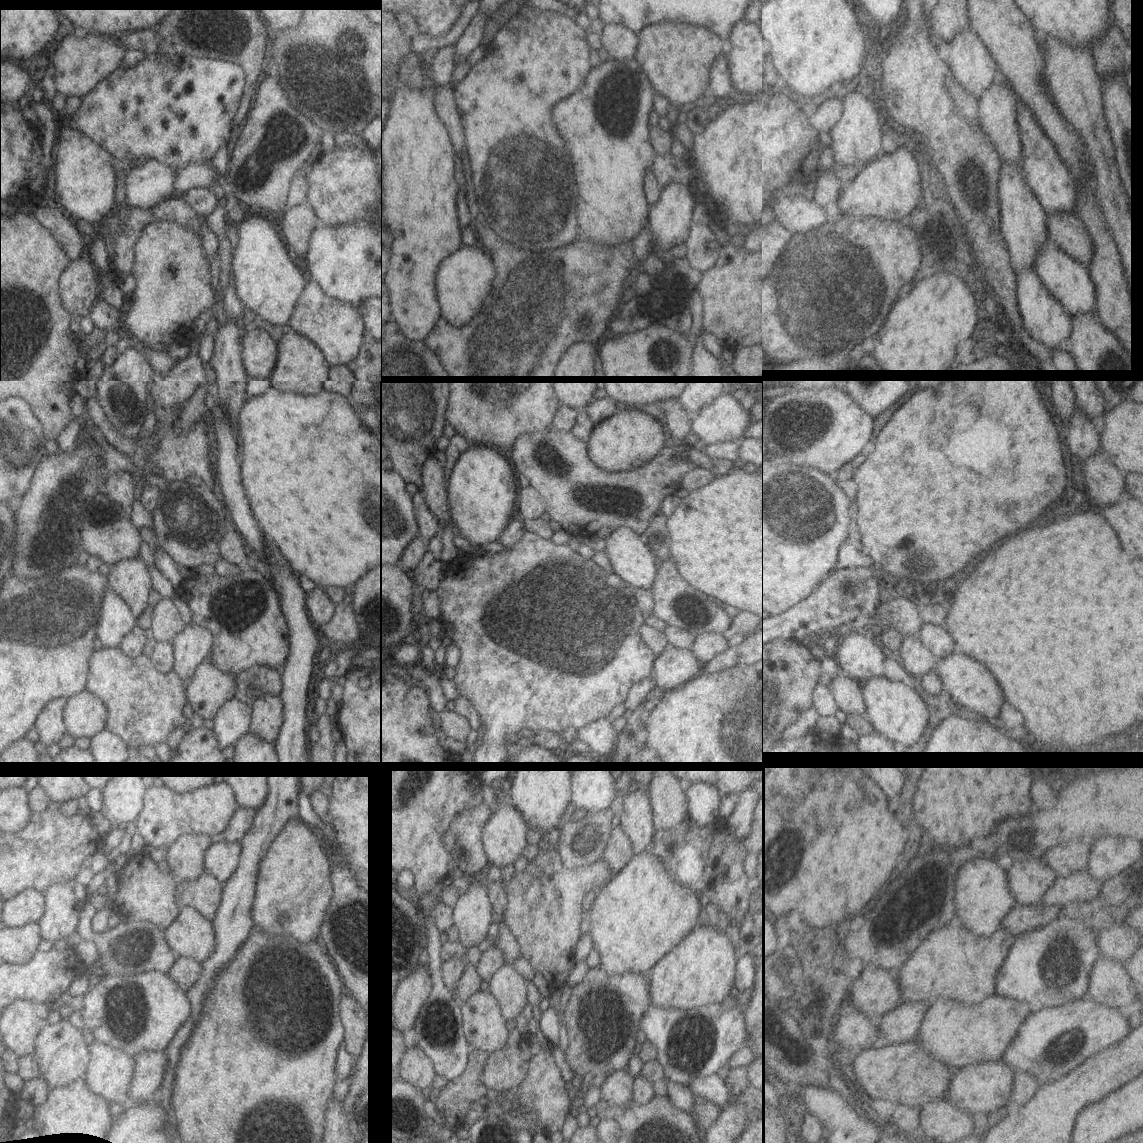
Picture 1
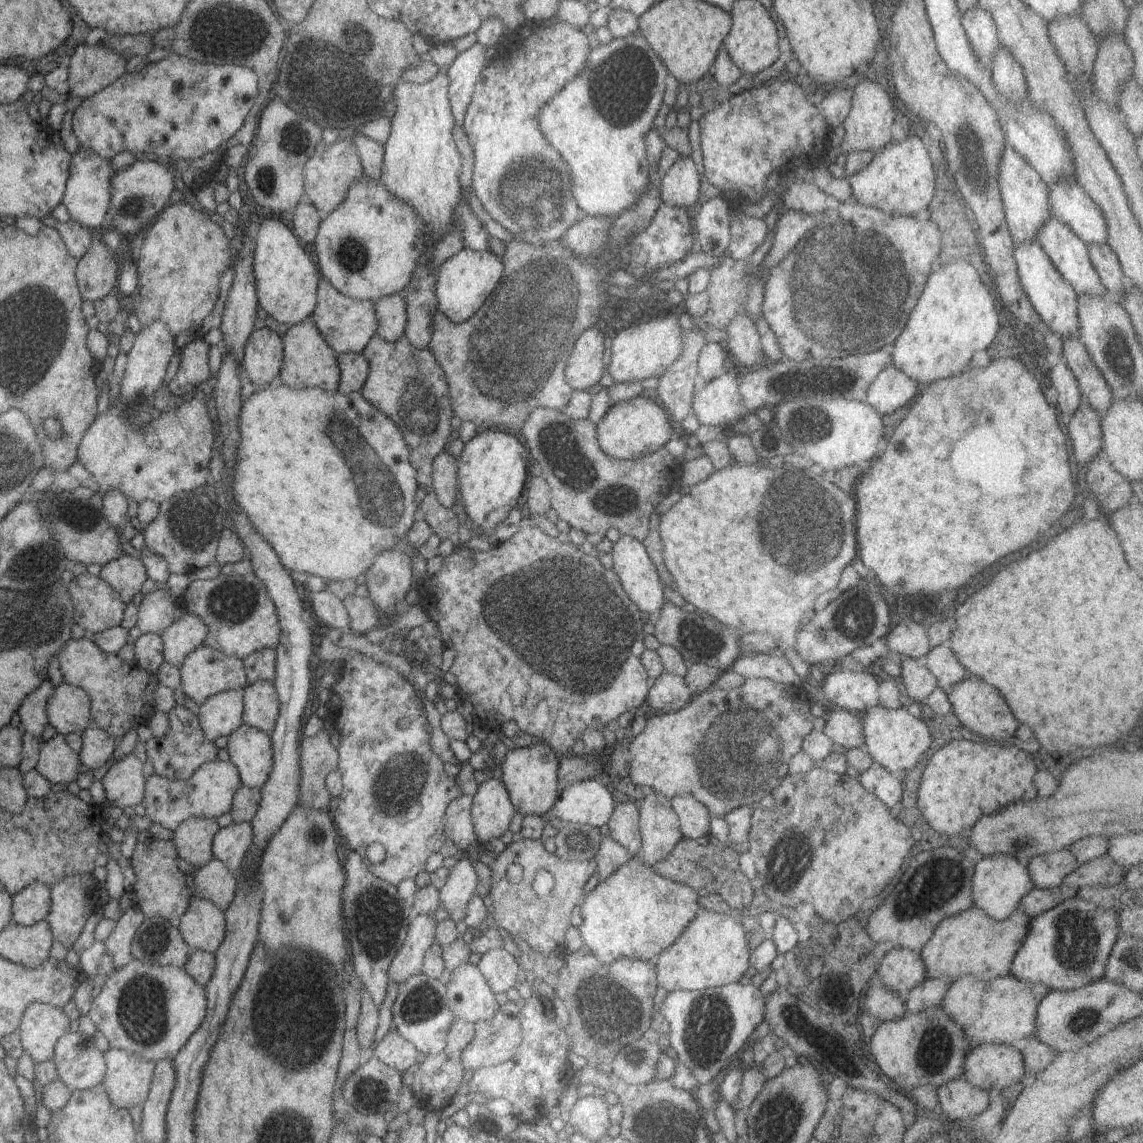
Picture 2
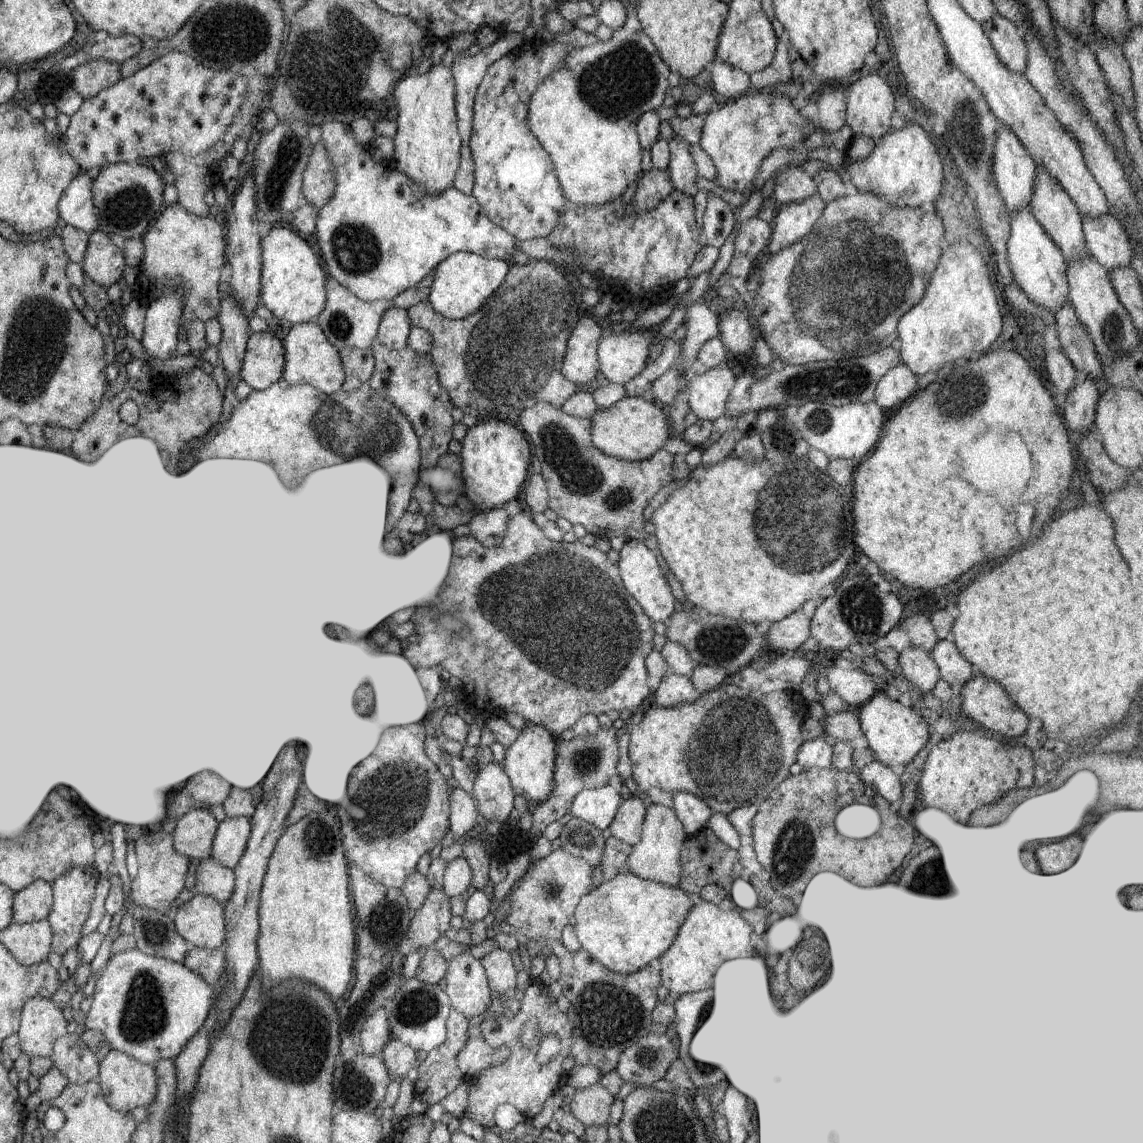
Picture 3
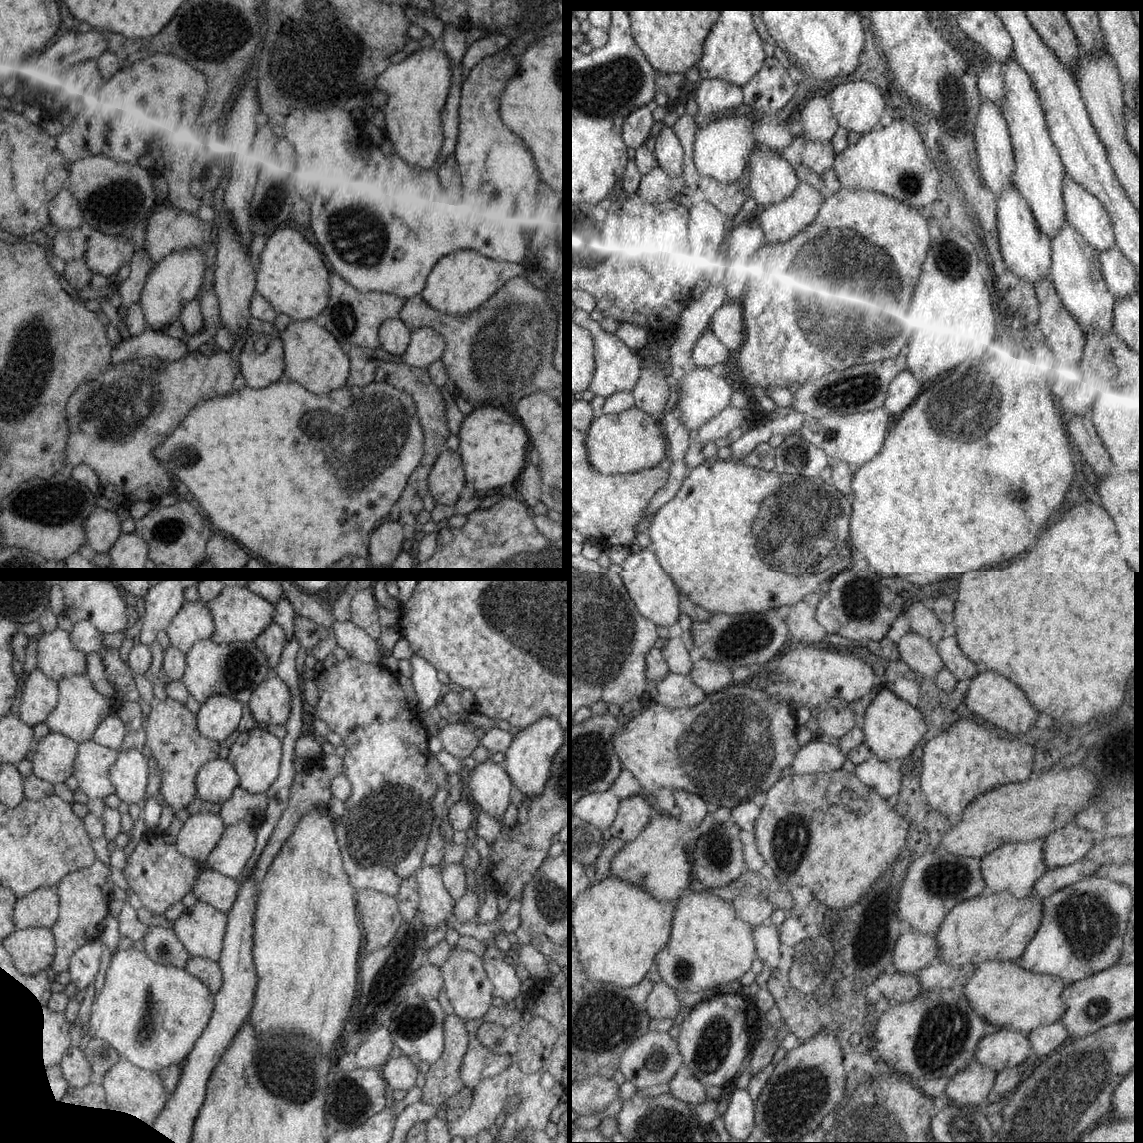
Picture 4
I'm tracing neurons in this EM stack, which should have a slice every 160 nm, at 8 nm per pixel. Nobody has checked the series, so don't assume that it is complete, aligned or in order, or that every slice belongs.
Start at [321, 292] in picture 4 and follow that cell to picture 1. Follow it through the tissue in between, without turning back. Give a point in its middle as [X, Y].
[266, 280]

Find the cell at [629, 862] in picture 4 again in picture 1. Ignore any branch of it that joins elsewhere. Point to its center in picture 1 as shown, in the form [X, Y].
[670, 805]

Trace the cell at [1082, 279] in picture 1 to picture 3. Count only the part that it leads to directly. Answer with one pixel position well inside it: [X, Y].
[1061, 218]

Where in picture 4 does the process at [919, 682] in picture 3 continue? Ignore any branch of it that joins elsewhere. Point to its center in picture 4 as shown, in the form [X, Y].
[920, 655]

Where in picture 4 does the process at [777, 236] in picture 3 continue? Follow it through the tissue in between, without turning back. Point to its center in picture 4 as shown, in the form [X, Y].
[782, 222]

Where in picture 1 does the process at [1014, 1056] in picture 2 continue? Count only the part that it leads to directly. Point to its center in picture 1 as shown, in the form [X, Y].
[984, 1088]

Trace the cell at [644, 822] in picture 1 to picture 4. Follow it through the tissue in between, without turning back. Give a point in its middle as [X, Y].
[634, 814]

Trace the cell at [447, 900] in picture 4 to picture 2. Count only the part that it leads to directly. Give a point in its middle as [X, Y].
[410, 961]

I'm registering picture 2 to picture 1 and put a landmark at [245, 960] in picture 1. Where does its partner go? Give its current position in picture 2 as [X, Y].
[256, 952]

